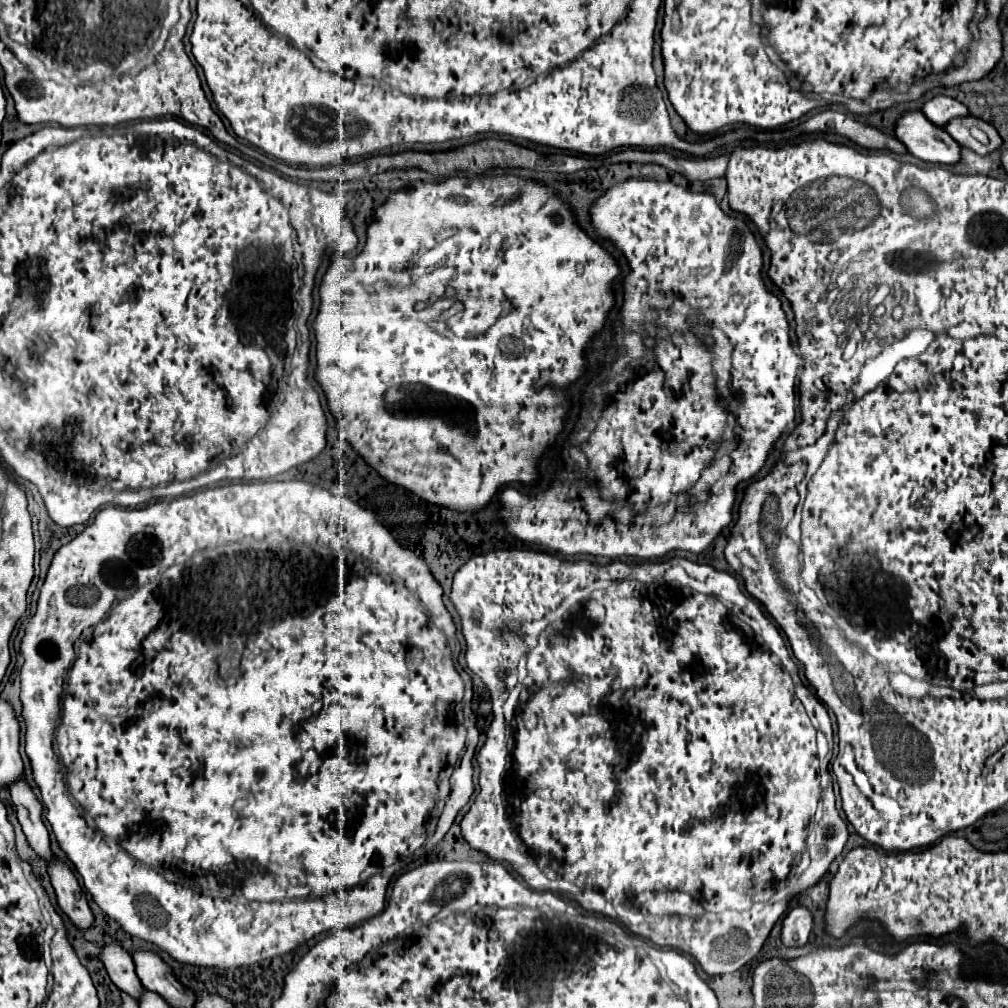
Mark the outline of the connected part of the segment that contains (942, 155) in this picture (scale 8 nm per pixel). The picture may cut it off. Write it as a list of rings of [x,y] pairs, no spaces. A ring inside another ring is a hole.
[[[909,112],[897,120],[897,138],[907,150],[931,164],[957,164],[961,160],[961,146],[939,126],[931,124],[925,114]]]

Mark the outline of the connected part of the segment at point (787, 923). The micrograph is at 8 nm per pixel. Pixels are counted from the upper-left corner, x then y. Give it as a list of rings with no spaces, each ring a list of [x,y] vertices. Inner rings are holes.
[[[797,906],[783,920],[783,930],[781,930],[783,946],[787,946],[787,948],[805,946],[811,928],[813,928],[811,912],[807,908],[803,908],[803,906]]]

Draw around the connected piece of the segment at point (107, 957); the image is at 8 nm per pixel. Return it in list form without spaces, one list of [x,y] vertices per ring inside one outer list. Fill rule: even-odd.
[[[103,946],[101,960],[103,960],[105,970],[107,970],[109,978],[113,980],[113,984],[139,1002],[145,988],[135,974],[135,964],[133,964],[131,954],[125,952],[121,946]]]

